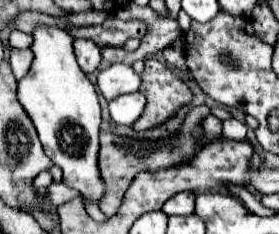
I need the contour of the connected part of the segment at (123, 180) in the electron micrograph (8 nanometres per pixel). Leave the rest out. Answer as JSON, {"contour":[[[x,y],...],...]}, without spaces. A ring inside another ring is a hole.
{"contour":[[[195,106],[187,112],[183,126],[179,128],[179,132],[175,134],[175,138],[161,138],[161,140],[141,140],[141,138],[127,138],[127,136],[117,136],[111,132],[101,132],[101,152],[99,152],[99,170],[103,174],[105,186],[107,186],[107,198],[103,198],[103,202],[99,204],[99,208],[103,210],[103,214],[113,216],[121,202],[123,196],[129,188],[129,184],[133,182],[133,178],[139,172],[155,172],[155,170],[167,170],[177,166],[179,162],[185,160],[193,160],[205,146],[203,142],[203,128],[201,122],[203,118],[209,116],[209,108],[203,106]]]}

